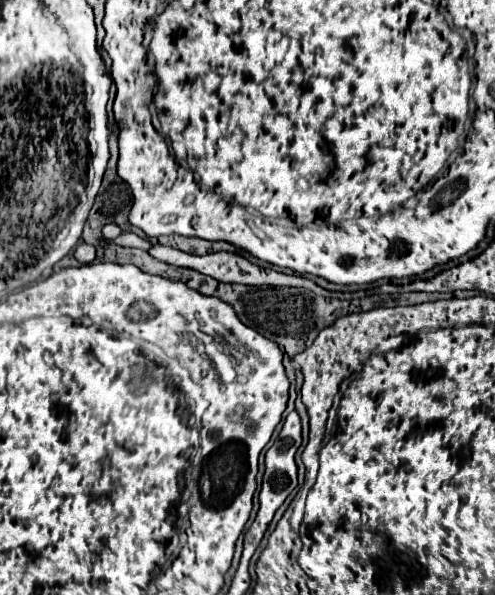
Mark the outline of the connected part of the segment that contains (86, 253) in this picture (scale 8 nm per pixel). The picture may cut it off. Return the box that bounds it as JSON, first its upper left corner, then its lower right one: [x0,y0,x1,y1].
[74,243,96,264]

